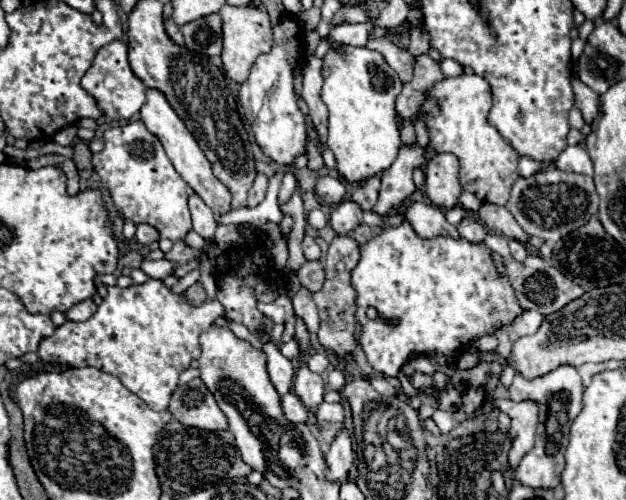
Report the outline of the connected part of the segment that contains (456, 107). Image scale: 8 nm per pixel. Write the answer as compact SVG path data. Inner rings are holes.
M478 75L448 77L430 89L430 97L422 107L428 113L430 145L438 153L454 153L460 161L460 183L464 191L474 193L480 201L506 205L514 181L520 177L516 167L520 155L516 149L488 123L492 109L492 91L488 81Z

